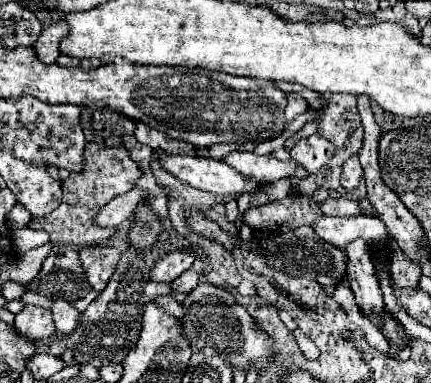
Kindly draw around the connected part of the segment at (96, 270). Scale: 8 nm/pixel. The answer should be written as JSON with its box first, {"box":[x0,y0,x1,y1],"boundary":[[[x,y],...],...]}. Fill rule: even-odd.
{"box":[79,246,121,292],"boundary":[[[87,246],[87,248],[79,250],[79,258],[83,264],[85,276],[93,290],[101,292],[107,286],[109,278],[115,272],[119,256],[121,256],[121,252],[111,246]]]}

